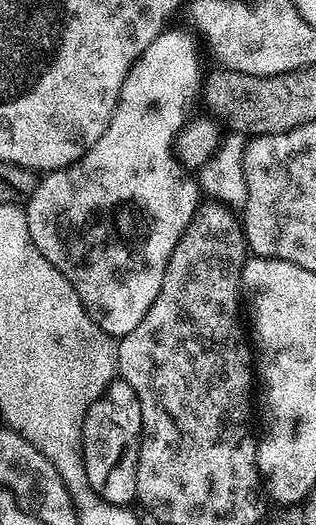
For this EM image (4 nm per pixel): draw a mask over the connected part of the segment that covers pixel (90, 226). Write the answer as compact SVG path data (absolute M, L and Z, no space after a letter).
M164 28L155 37L153 44L149 44L149 48L145 48L145 52L141 52L141 56L135 61L133 68L129 68L129 72L121 84L121 92L115 105L115 114L109 120L109 128L105 128L101 140L97 140L97 144L93 144L93 148L89 148L84 152L71 166L44 173L39 178L39 186L33 192L33 196L27 199L25 203L25 213L32 244L43 253L45 260L49 260L49 264L53 264L53 268L57 268L66 276L69 284L73 284L81 304L87 309L91 319L105 333L110 334L116 340L124 338L129 332L133 332L133 328L137 328L137 324L141 324L145 312L149 312L153 300L157 300L157 292L161 292L161 280L165 276L165 268L169 264L169 256L173 256L173 248L189 228L189 224L195 218L196 210L201 205L201 199L199 199L201 186L199 188L198 184L187 175L187 172L189 173L188 167L186 165L182 166L181 163L183 162L177 153L175 145L180 131L189 122L187 113L194 108L195 101L198 98L200 101L201 91L205 86L205 73L203 74L203 66L199 63L199 46L195 43L194 36L187 30L171 29Z

